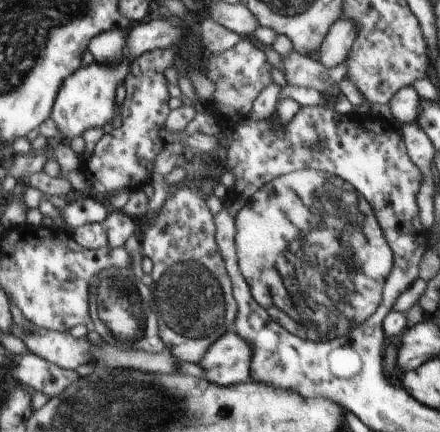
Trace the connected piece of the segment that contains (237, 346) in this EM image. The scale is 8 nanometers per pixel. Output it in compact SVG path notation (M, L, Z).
M230 330L210 348L200 365L206 370L206 379L214 384L240 384L254 378L254 348L238 332Z

